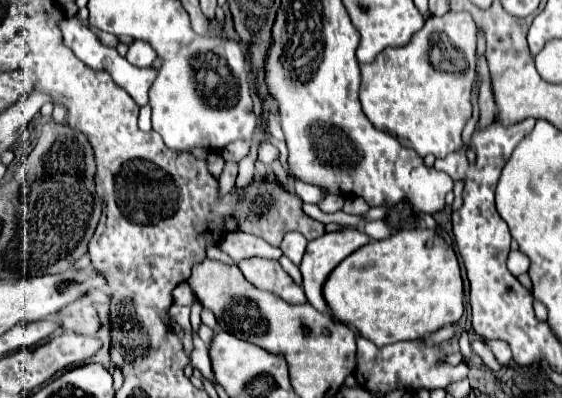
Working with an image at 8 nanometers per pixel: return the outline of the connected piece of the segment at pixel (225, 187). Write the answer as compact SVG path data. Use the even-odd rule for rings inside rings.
M226 163L224 171L220 175L220 189L218 189L220 197L224 197L224 195L228 195L232 191L236 175L238 175L238 163Z

